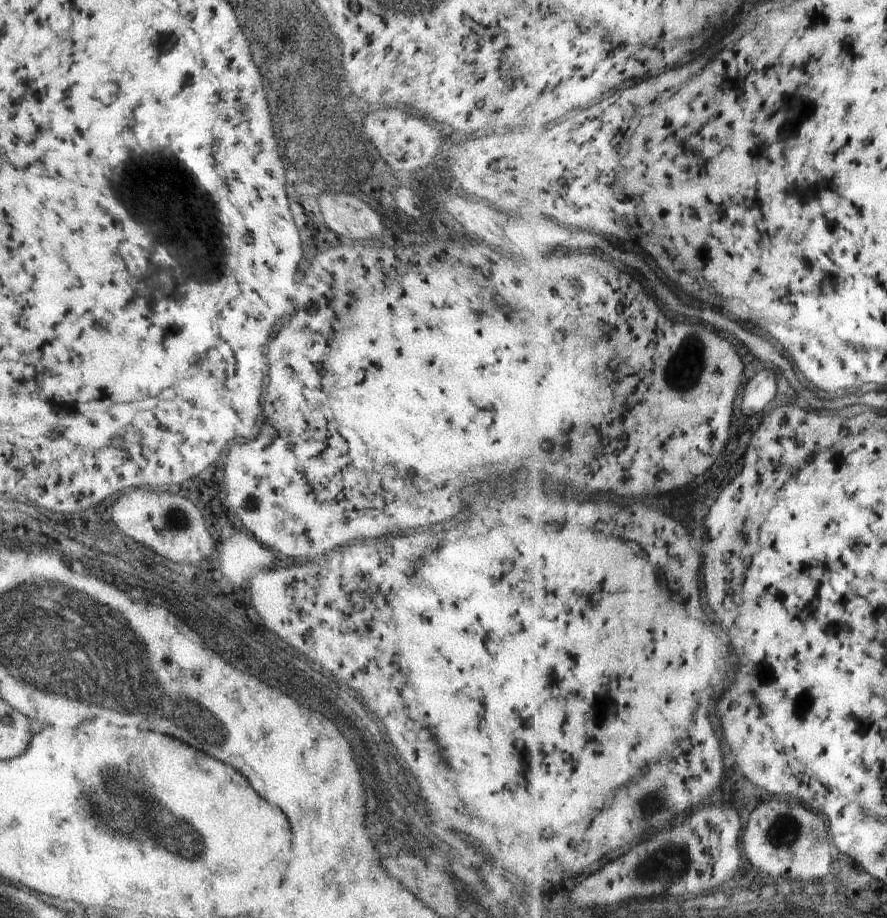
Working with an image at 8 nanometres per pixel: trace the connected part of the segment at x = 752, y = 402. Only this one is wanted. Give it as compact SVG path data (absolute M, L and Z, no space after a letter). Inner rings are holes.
M764 370L746 388L746 394L744 394L744 400L742 400L744 412L746 414L762 412L776 396L778 396L776 372L774 370Z

